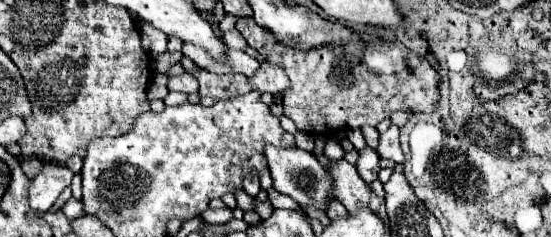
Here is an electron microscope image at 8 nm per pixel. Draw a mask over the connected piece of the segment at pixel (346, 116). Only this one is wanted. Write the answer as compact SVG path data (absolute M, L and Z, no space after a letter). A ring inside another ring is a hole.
M242 17L236 29L266 61L280 65L290 77L290 89L284 93L282 105L284 115L296 123L296 127L310 135L326 135L330 129L342 127L376 127L382 119L390 117L394 111L412 113L432 113L436 111L440 91L440 75L430 67L424 57L404 57L406 67L394 73L372 71L364 63L364 43L354 45L324 45L310 51L300 51L286 47L274 39L270 31L256 25L252 17Z

